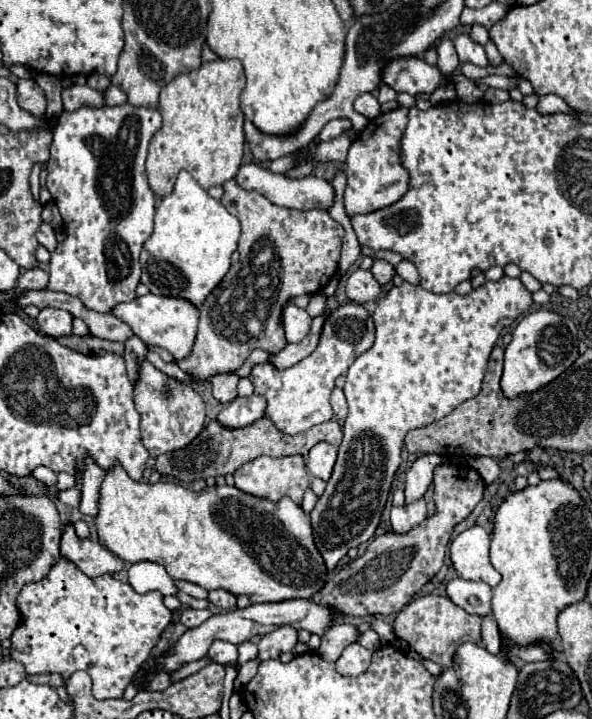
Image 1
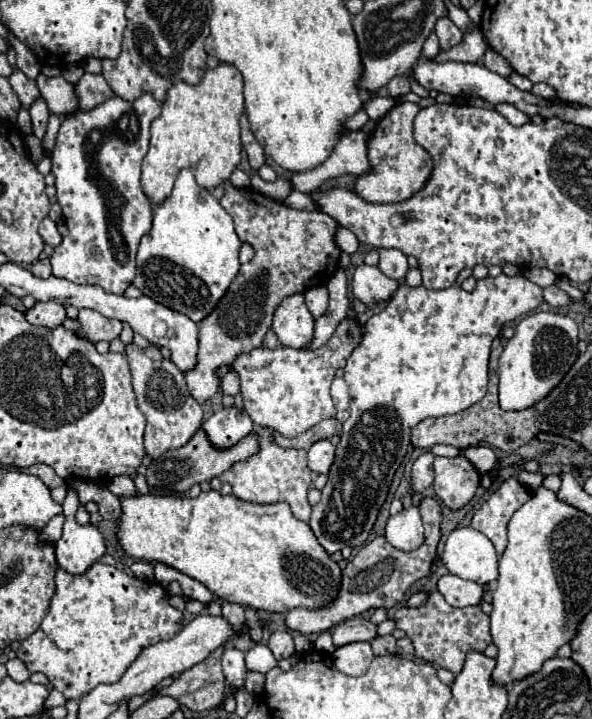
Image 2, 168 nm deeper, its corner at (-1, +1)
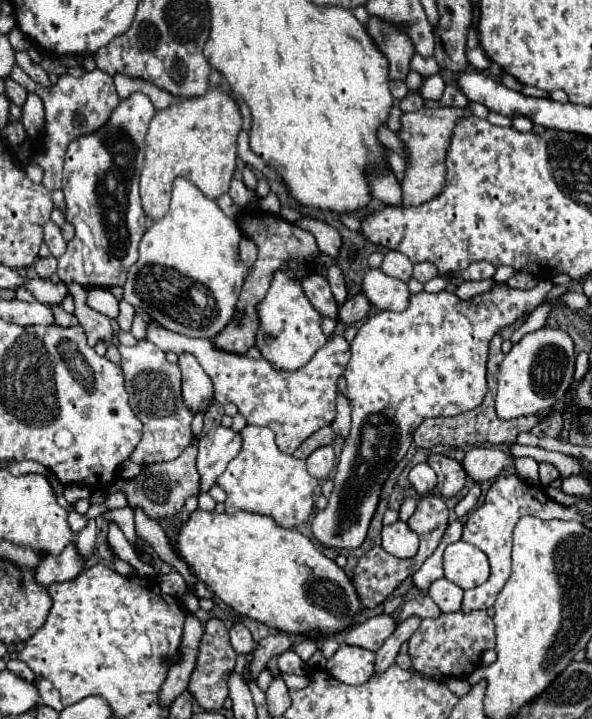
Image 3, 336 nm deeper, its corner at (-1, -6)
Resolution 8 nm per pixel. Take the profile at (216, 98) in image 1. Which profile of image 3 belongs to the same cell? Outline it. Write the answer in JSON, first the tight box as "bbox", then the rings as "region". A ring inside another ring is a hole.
{"bbox":[139,87,239,221],"region":[[[213,87],[201,97],[181,99],[167,109],[155,109],[145,133],[145,165],[139,183],[145,215],[157,221],[167,213],[171,183],[175,177],[189,179],[213,201],[227,193],[229,181],[235,172],[239,131],[239,107],[235,99],[221,87]]]}

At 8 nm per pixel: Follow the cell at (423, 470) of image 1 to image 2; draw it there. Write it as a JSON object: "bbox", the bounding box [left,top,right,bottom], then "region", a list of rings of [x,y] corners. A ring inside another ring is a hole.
{"bbox":[411,452,435,492],"region":[[[425,452],[413,462],[411,486],[415,492],[423,492],[433,482],[433,460],[435,456],[431,452]]]}

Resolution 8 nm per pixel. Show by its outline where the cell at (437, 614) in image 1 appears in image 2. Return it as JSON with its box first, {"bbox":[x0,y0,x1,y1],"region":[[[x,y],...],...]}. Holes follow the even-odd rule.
{"bbox":[393,590,491,674],"region":[[[437,590],[431,592],[427,602],[419,608],[411,608],[411,606],[397,608],[393,620],[395,620],[397,628],[401,628],[407,634],[407,638],[413,642],[417,658],[437,664],[441,668],[447,668],[453,674],[461,672],[465,652],[469,652],[469,650],[483,652],[491,644],[489,616],[483,614],[479,606],[453,608],[445,602],[445,598]]]}

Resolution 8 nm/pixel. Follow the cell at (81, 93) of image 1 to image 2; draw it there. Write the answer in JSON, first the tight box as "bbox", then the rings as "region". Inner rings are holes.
{"bbox":[37,74,79,116],"region":[[[43,74],[37,76],[37,86],[41,96],[45,98],[49,110],[59,116],[73,114],[79,108],[79,98],[75,86],[69,84],[65,78],[45,78]]]}

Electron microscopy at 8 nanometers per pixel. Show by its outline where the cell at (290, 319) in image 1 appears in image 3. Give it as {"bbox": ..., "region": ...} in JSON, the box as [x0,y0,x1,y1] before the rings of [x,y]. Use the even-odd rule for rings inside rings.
{"bbox":[255,269,327,371],"region":[[[283,269],[273,273],[271,287],[263,301],[255,305],[259,327],[255,333],[255,347],[261,357],[277,371],[297,371],[309,363],[309,359],[327,343],[321,331],[321,315],[303,293],[301,281],[289,277]]]}

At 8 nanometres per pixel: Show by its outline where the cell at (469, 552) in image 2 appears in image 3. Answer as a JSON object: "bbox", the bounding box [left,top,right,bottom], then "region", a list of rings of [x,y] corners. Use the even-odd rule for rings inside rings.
{"bbox":[443,541,489,589],"region":[[[465,541],[447,545],[443,555],[443,569],[445,577],[459,585],[461,589],[477,587],[485,583],[489,577],[487,555]]]}

